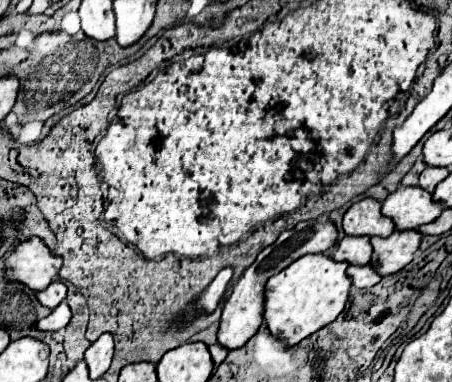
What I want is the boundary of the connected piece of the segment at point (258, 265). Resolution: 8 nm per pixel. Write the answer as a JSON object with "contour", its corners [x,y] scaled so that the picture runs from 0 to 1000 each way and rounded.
{"contour":[[[710,571],[697,576],[679,576],[679,581],[662,581],[653,597],[631,602],[617,613],[617,623],[582,649],[569,670],[569,681],[538,712],[538,723],[529,728],[529,738],[515,749],[511,775],[502,780],[498,801],[493,801],[493,827],[489,827],[489,853],[480,869],[480,890],[489,906],[520,916],[529,906],[538,906],[577,853],[582,843],[582,791],[586,791],[586,738],[604,723],[617,717],[626,702],[635,702],[653,675],[670,670],[670,665],[697,665],[697,660],[719,660],[723,649],[746,639],[746,592],[723,576],[715,581]]]}

